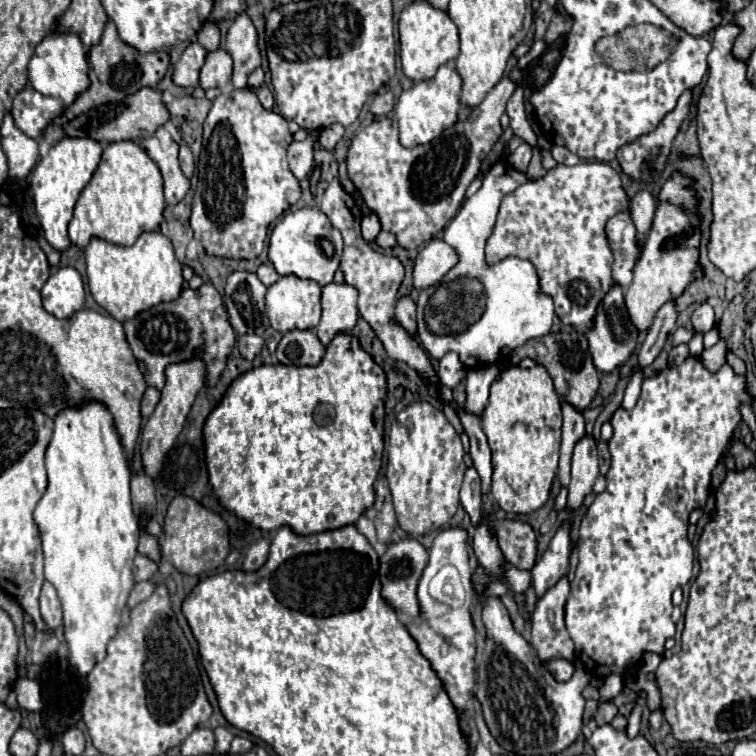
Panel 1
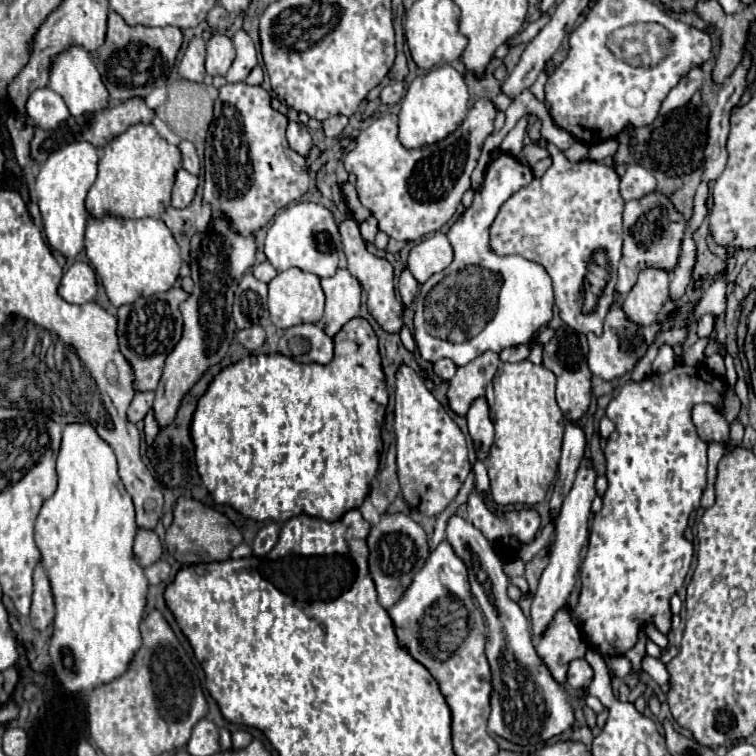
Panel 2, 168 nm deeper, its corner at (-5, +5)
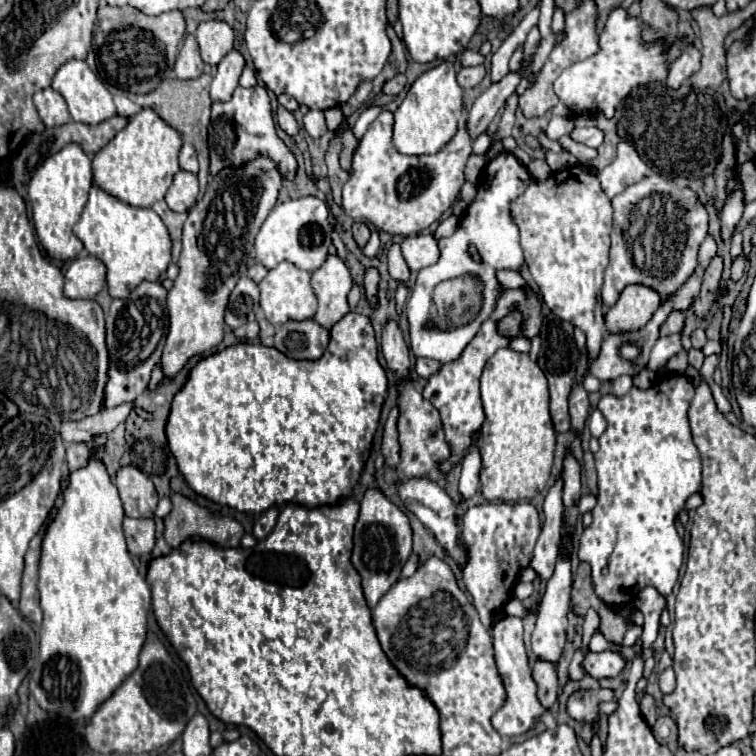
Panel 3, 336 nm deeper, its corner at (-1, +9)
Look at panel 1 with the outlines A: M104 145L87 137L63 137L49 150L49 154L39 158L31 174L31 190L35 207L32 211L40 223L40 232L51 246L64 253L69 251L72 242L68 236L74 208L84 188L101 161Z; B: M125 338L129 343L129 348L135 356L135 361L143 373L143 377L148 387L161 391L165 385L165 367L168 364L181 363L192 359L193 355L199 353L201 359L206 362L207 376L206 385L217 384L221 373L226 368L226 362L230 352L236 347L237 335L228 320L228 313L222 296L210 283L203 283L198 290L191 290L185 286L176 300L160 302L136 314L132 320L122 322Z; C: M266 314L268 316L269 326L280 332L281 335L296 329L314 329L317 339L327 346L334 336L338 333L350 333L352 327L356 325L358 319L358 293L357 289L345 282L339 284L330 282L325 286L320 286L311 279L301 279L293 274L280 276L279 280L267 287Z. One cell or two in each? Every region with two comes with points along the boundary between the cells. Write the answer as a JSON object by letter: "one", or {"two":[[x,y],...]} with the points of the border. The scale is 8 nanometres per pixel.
{"A":"one","B":"one","C":{"two":[[322,286],[320,288],[320,317],[318,324],[313,328]]}}

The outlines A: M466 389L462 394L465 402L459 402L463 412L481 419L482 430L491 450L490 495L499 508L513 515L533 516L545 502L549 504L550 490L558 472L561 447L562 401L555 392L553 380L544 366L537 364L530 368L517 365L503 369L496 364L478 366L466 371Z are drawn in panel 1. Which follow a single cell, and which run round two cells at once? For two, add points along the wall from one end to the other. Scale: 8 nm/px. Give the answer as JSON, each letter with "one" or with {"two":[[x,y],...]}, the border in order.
{"A":{"two":[[501,368],[490,384],[487,402],[481,416]]}}

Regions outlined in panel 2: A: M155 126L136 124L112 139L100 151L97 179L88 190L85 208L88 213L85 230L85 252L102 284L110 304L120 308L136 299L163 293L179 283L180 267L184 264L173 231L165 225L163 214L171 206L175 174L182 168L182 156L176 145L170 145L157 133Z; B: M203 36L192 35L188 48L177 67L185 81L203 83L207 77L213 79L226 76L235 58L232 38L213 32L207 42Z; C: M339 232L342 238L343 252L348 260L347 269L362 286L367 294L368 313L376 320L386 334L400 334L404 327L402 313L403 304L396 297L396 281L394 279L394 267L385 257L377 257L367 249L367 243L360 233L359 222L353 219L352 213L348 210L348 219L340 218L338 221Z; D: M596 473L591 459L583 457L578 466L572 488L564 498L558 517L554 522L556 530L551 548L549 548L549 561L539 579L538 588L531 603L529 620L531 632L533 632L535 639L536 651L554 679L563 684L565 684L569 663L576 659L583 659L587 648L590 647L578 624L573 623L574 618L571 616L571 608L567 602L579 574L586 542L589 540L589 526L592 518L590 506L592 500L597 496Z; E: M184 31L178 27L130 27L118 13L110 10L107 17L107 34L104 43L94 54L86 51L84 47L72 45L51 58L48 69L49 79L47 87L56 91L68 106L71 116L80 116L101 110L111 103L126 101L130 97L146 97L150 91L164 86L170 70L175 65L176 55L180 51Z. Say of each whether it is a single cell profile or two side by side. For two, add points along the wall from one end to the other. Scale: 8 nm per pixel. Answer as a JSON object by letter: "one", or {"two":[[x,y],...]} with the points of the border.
{"A":{"two":[[161,217],[123,219],[112,214],[105,214],[99,218],[89,219]]},"B":{"two":[[206,42],[204,70],[208,76]]},"C":"one","D":{"two":[[566,603],[553,615],[543,631],[535,639]]},"E":{"two":[[93,54],[93,61],[107,91],[110,103]]}}

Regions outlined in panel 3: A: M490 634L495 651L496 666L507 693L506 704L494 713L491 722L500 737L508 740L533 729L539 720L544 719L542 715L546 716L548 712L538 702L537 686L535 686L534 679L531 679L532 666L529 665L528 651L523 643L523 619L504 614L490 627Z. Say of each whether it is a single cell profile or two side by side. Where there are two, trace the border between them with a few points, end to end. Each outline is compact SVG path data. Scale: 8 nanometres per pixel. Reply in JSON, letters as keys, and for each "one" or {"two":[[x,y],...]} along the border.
{"A":"one"}

